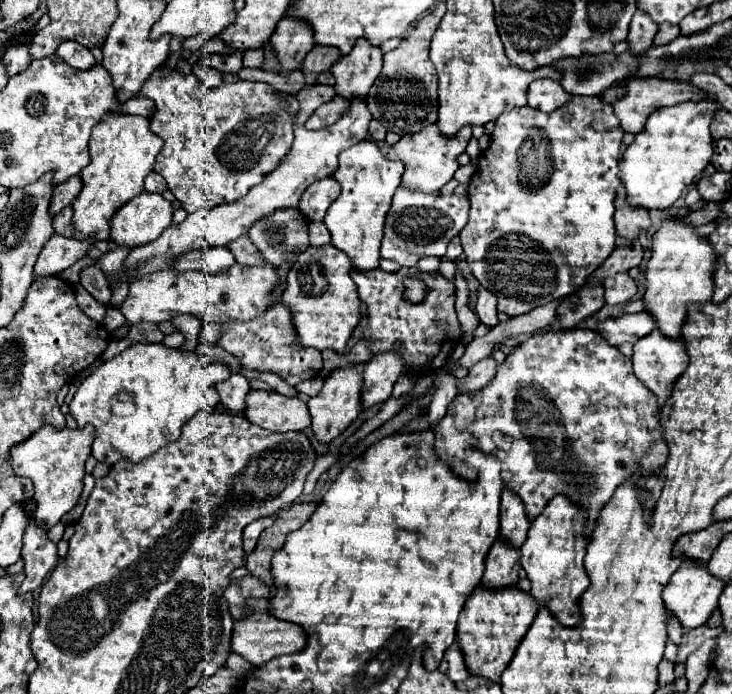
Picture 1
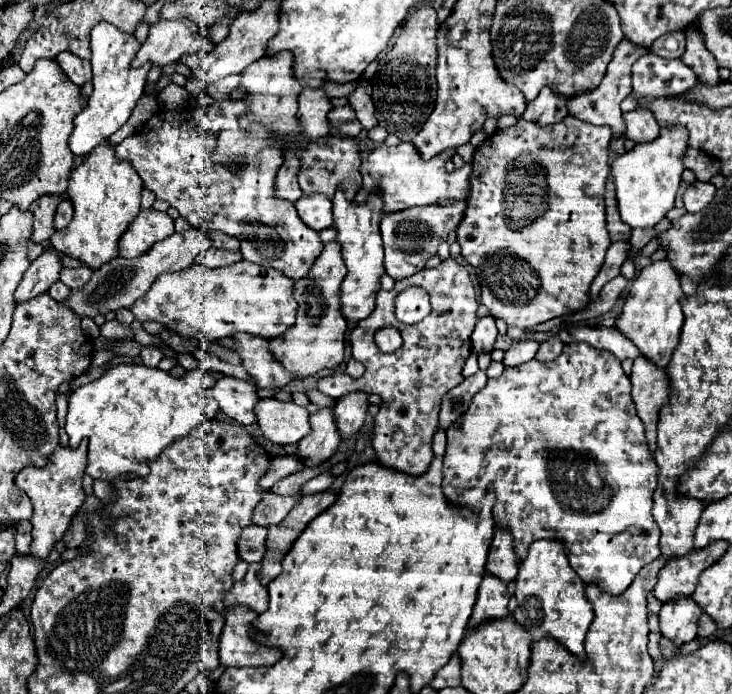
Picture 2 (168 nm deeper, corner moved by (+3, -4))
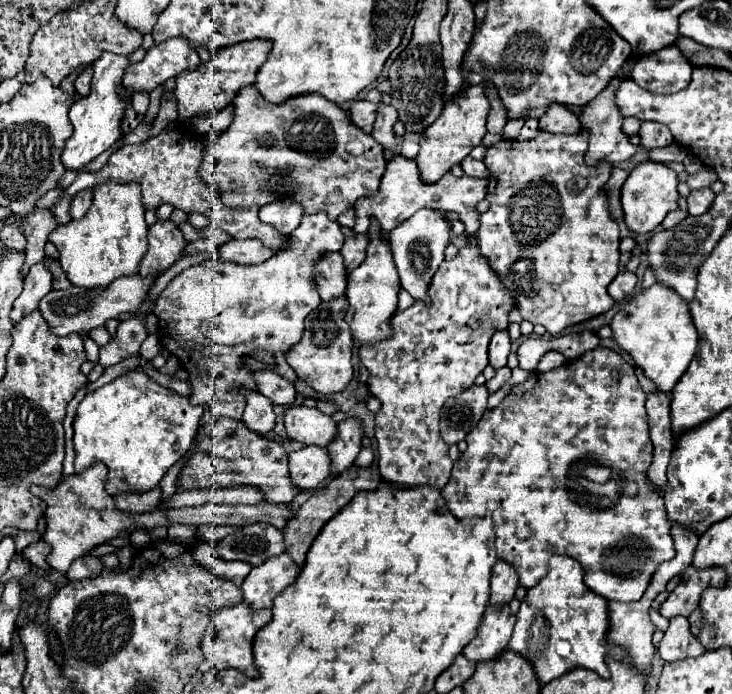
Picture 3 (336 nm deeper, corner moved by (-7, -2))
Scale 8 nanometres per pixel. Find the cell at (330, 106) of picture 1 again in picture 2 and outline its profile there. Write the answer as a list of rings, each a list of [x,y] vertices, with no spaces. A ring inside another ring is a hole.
[[[350,106],[332,108],[328,112],[328,122],[330,122],[330,128],[340,136],[358,136],[362,132],[362,126]]]

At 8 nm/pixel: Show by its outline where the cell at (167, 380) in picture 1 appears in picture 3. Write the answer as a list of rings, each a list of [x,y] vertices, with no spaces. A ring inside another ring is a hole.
[[[142,370],[126,372],[110,384],[88,392],[80,402],[74,418],[76,472],[80,474],[100,460],[114,476],[107,479],[105,490],[108,494],[114,496],[118,492],[146,492],[156,488],[166,470],[192,446],[206,410],[206,404],[190,404],[190,396],[180,396],[160,386]]]

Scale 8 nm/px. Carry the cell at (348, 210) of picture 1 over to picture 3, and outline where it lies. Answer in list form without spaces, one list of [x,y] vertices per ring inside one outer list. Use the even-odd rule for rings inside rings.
[[[370,220],[366,260],[360,264],[360,268],[356,268],[348,274],[348,286],[346,286],[346,298],[350,302],[350,308],[346,312],[346,322],[350,324],[354,342],[358,342],[358,344],[378,342],[378,340],[390,336],[388,320],[396,312],[398,290],[400,290],[400,282],[398,282],[394,256],[390,252],[390,242],[384,236],[378,220]]]

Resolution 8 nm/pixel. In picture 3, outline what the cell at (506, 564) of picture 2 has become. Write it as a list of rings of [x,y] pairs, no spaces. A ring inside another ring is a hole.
[[[498,560],[492,570],[492,604],[508,604],[514,598],[514,592],[518,588],[518,574],[514,572],[514,566],[506,560]]]

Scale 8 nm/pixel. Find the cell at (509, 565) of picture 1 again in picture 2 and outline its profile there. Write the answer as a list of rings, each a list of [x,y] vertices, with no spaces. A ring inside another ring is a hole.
[[[490,574],[484,576],[480,590],[478,590],[478,600],[474,604],[474,612],[472,618],[468,620],[468,630],[478,628],[482,622],[486,620],[498,620],[498,618],[506,618],[508,612],[508,592],[506,592],[506,584],[500,578],[494,578]]]

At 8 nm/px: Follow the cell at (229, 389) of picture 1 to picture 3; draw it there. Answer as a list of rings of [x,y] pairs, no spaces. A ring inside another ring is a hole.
[[[238,388],[238,392],[242,392],[242,396],[246,398],[246,410],[244,410],[242,422],[252,432],[260,432],[260,434],[270,432],[274,428],[274,420],[276,420],[272,402],[266,396],[262,396],[258,390]]]

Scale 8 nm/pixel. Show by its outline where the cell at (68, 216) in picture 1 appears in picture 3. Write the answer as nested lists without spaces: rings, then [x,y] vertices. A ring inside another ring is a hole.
[[[82,190],[82,192],[78,192],[78,194],[72,198],[72,202],[70,202],[70,218],[72,218],[72,220],[82,218],[82,216],[88,212],[90,204],[92,204],[92,190]]]

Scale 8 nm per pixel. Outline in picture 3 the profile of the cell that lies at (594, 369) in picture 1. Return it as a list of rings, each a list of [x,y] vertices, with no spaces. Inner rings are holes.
[[[604,346],[588,350],[580,358],[570,360],[568,364],[554,368],[550,372],[534,372],[532,376],[528,376],[526,382],[522,382],[520,386],[514,386],[512,392],[508,392],[496,408],[486,410],[482,420],[468,432],[468,436],[466,436],[468,448],[454,462],[452,478],[446,484],[446,488],[442,488],[446,506],[450,508],[450,512],[454,512],[454,516],[460,516],[460,520],[462,520],[462,518],[485,516],[488,504],[490,502],[494,504],[492,516],[496,522],[494,524],[496,526],[494,528],[494,532],[496,532],[496,554],[498,554],[498,558],[506,560],[508,564],[512,564],[516,568],[516,572],[520,576],[520,586],[524,586],[524,588],[532,588],[542,576],[546,576],[548,560],[552,554],[566,554],[566,556],[570,556],[582,564],[582,568],[586,570],[584,582],[592,592],[608,598],[608,600],[620,600],[620,602],[640,600],[640,596],[644,594],[644,590],[650,582],[650,576],[654,574],[654,568],[660,562],[670,560],[674,556],[674,544],[672,544],[672,538],[668,534],[668,514],[664,508],[664,500],[652,498],[656,488],[650,484],[650,480],[646,476],[646,472],[652,464],[652,442],[650,442],[650,428],[648,428],[648,416],[646,416],[644,400],[646,400],[646,392],[640,388],[640,384],[634,376],[634,366],[624,362],[620,358],[620,354],[616,354]],[[612,372],[618,372],[618,378],[614,378]],[[590,468],[610,468],[612,474],[606,480],[606,484],[594,482],[588,476]],[[640,494],[644,494],[646,498],[640,498]]]

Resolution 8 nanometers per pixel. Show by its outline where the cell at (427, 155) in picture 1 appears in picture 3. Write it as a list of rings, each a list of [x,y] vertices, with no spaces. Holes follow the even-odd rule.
[[[402,154],[392,156],[386,160],[386,170],[380,182],[380,190],[374,196],[366,196],[362,200],[358,200],[358,204],[354,206],[356,210],[356,226],[352,228],[358,234],[366,234],[368,226],[370,226],[370,218],[374,216],[384,232],[390,232],[390,228],[396,228],[402,220],[410,218],[414,212],[418,212],[420,208],[436,208],[442,212],[458,212],[460,220],[466,224],[468,228],[468,238],[476,234],[478,230],[478,214],[476,214],[476,204],[480,200],[484,200],[486,196],[486,178],[472,178],[472,176],[452,176],[450,172],[446,172],[436,184],[424,182],[420,178],[420,170],[416,160],[404,158]]]

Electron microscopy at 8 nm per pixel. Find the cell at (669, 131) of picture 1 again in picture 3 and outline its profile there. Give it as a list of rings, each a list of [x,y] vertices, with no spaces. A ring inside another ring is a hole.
[[[644,160],[640,162],[628,176],[628,180],[622,186],[622,210],[624,210],[624,220],[626,226],[634,232],[646,234],[650,230],[654,230],[668,212],[678,208],[678,174],[674,170],[670,170],[666,164],[662,162],[654,162],[654,160]]]

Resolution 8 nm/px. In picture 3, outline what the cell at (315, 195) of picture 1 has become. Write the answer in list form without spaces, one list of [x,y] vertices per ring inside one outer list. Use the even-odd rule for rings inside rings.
[[[326,212],[304,214],[300,226],[292,232],[294,244],[270,260],[254,266],[240,266],[222,260],[206,260],[182,270],[158,296],[154,316],[158,318],[160,344],[180,358],[182,368],[190,374],[194,394],[192,404],[208,404],[214,416],[242,418],[244,400],[234,388],[248,386],[256,390],[252,372],[244,370],[244,356],[254,348],[286,352],[302,338],[304,318],[320,304],[314,288],[312,266],[316,256],[342,248],[340,224],[332,222]],[[212,344],[222,346],[226,360],[202,360]]]

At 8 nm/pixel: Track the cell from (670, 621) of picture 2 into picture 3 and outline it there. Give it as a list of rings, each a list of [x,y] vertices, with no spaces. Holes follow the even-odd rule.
[[[674,616],[670,620],[668,630],[664,632],[662,642],[658,644],[658,654],[666,662],[682,660],[682,658],[696,658],[704,652],[700,640],[690,632],[690,622],[686,616]]]

